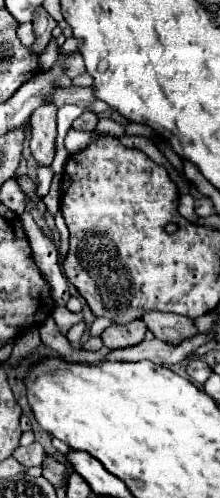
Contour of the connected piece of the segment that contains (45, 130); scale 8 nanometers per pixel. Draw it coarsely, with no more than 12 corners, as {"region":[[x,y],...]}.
{"region":[[58,108],[30,115],[30,151],[40,165],[54,159]]}

